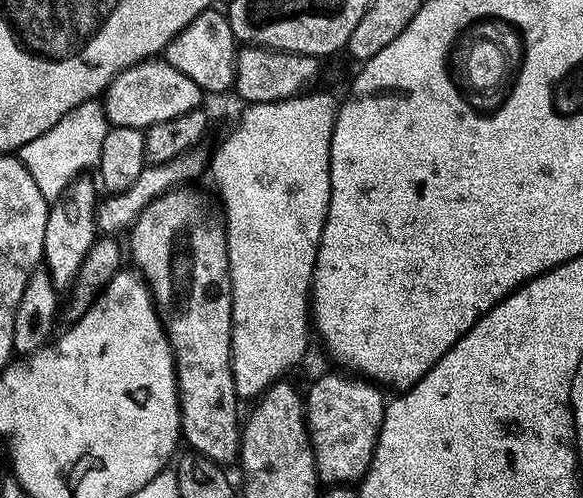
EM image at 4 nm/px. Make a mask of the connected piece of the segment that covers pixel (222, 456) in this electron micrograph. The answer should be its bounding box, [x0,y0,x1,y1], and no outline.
[126,186,242,466]

